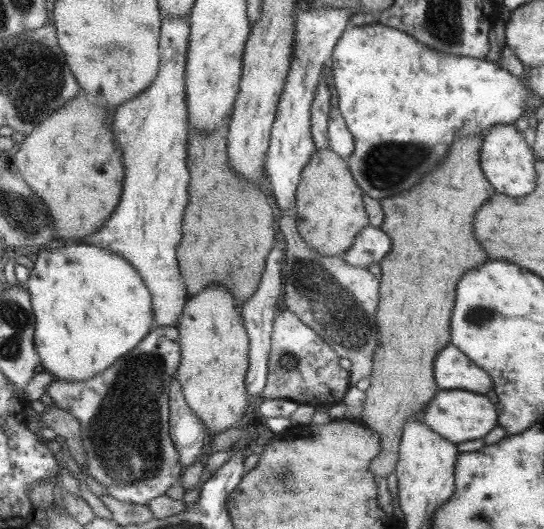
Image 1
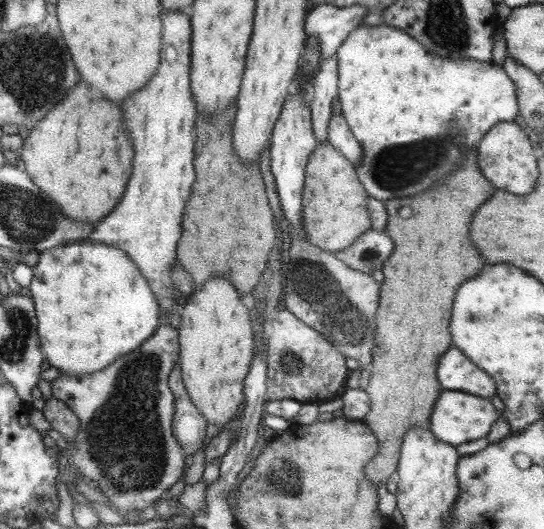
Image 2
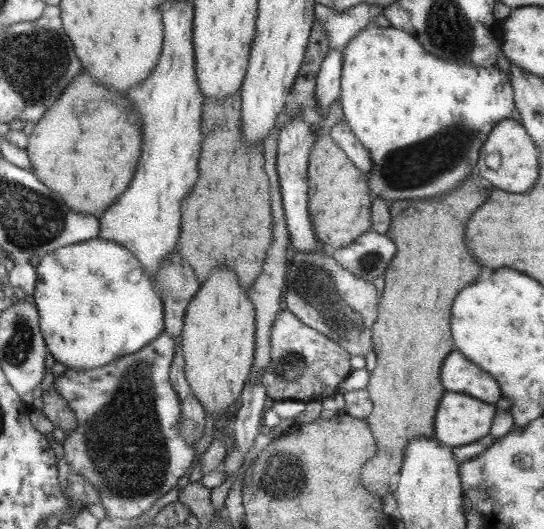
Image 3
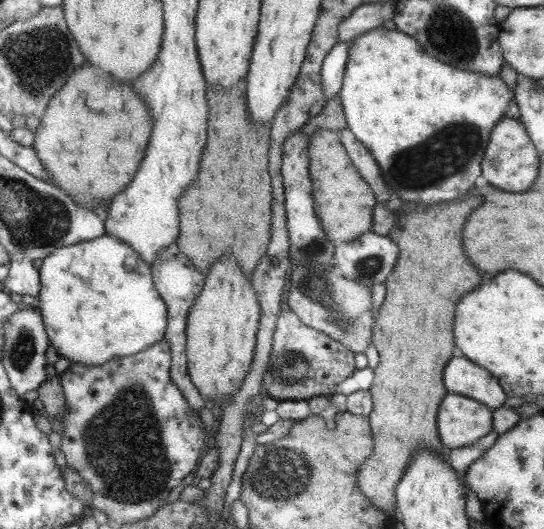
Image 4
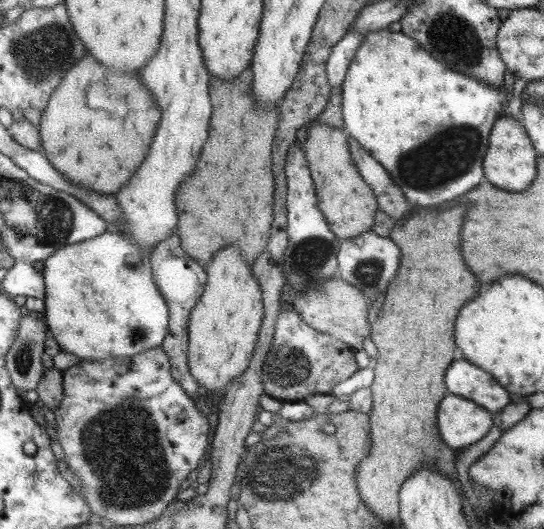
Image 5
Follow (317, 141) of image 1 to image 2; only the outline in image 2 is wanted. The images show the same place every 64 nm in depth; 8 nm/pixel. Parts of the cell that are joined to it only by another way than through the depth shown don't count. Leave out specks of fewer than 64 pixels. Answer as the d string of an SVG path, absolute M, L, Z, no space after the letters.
M336 54L328 60L322 60L310 86L311 123L317 141L328 138L328 125L332 118L332 102L338 94L338 67Z

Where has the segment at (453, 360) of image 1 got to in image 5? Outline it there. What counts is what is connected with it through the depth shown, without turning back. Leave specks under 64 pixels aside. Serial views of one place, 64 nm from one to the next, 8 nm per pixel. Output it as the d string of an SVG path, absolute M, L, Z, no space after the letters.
M454 360L445 376L447 392L472 400L492 414L514 402L514 397L489 372L476 368L466 360Z

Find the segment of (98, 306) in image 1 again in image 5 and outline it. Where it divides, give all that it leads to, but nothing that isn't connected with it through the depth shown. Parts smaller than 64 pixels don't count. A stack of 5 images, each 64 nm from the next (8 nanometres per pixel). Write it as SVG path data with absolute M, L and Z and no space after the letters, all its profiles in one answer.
M118 230L70 244L53 252L44 261L44 314L47 330L61 350L78 356L79 360L106 360L129 357L161 346L168 334L169 308L153 279L151 260L140 252L133 241Z

